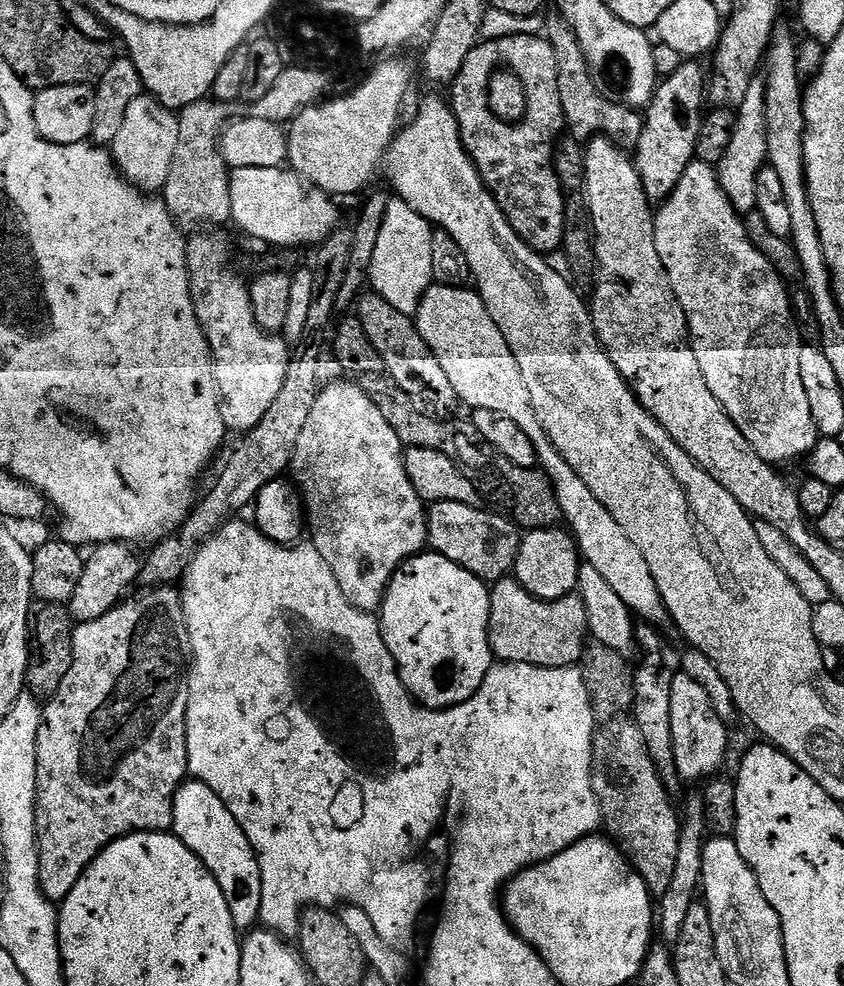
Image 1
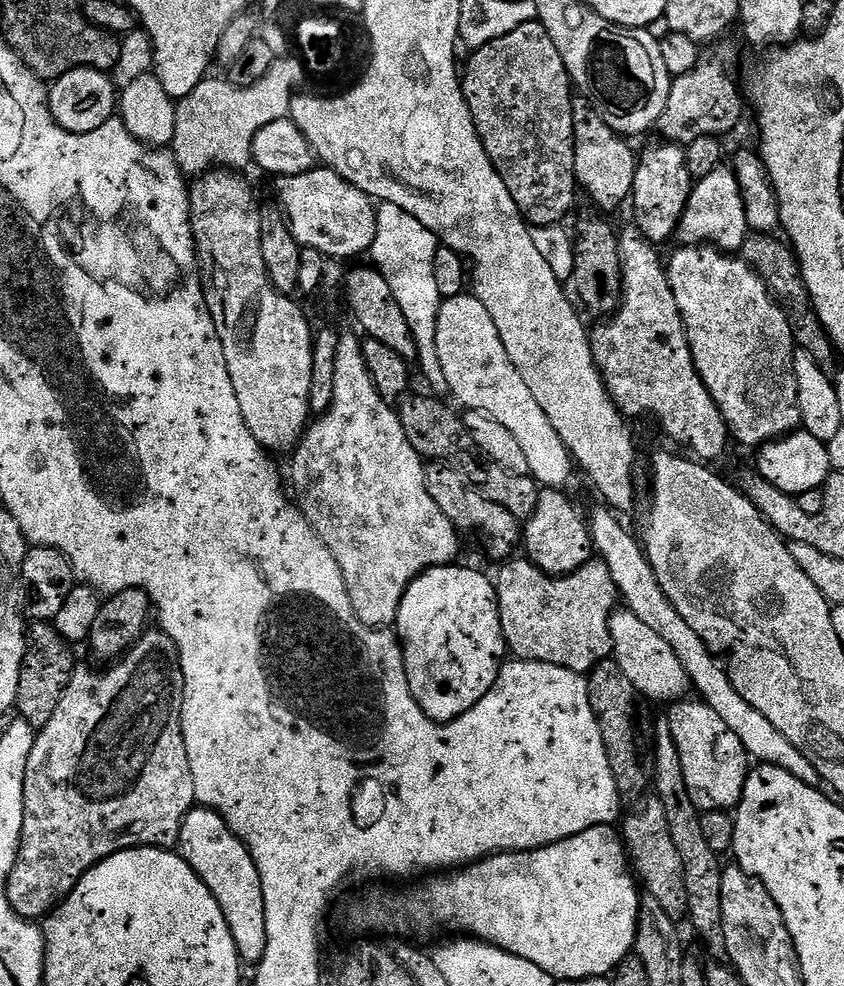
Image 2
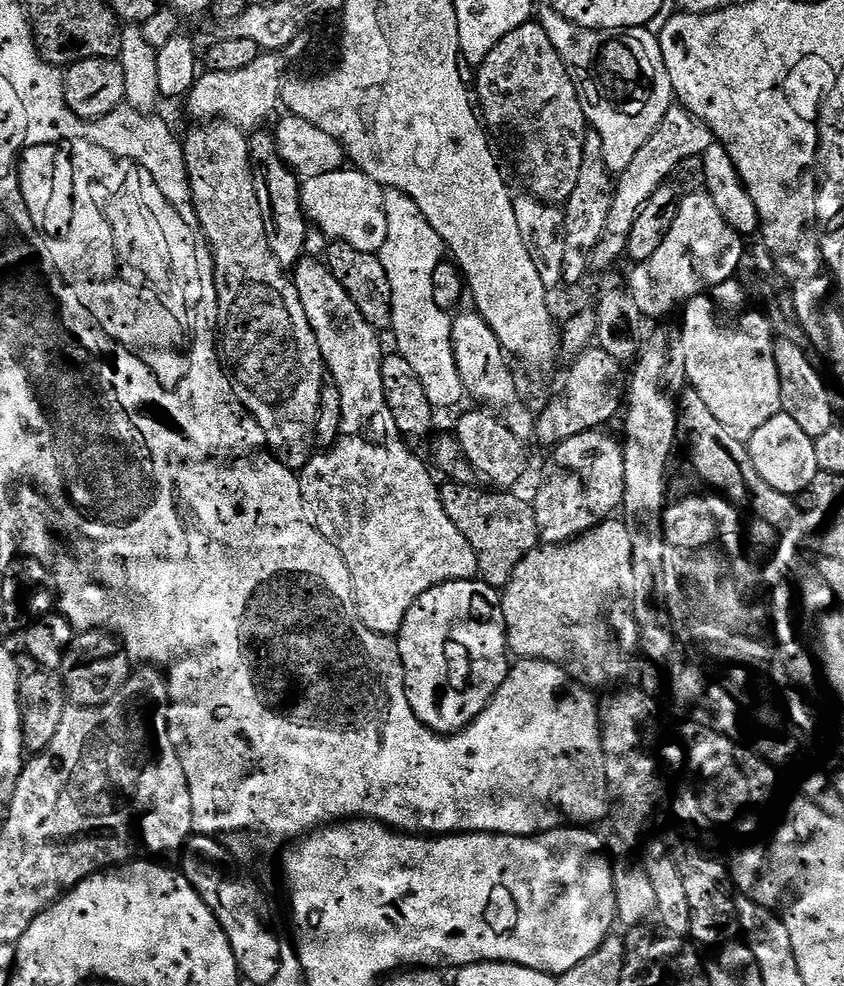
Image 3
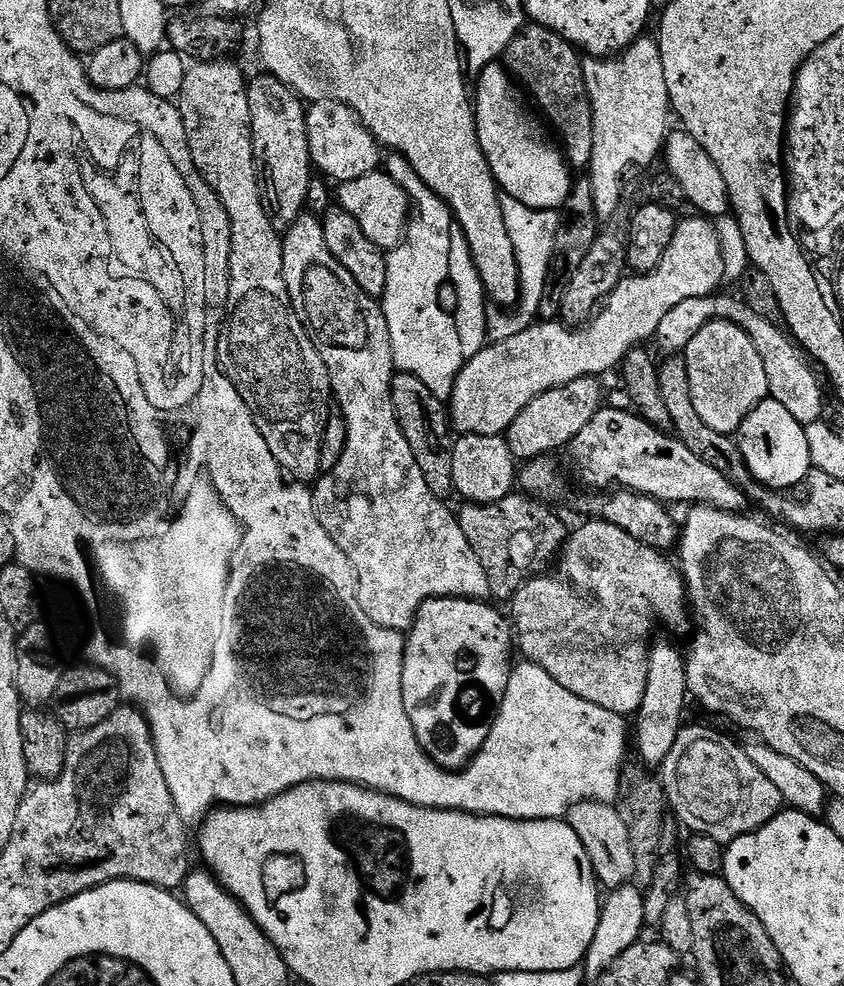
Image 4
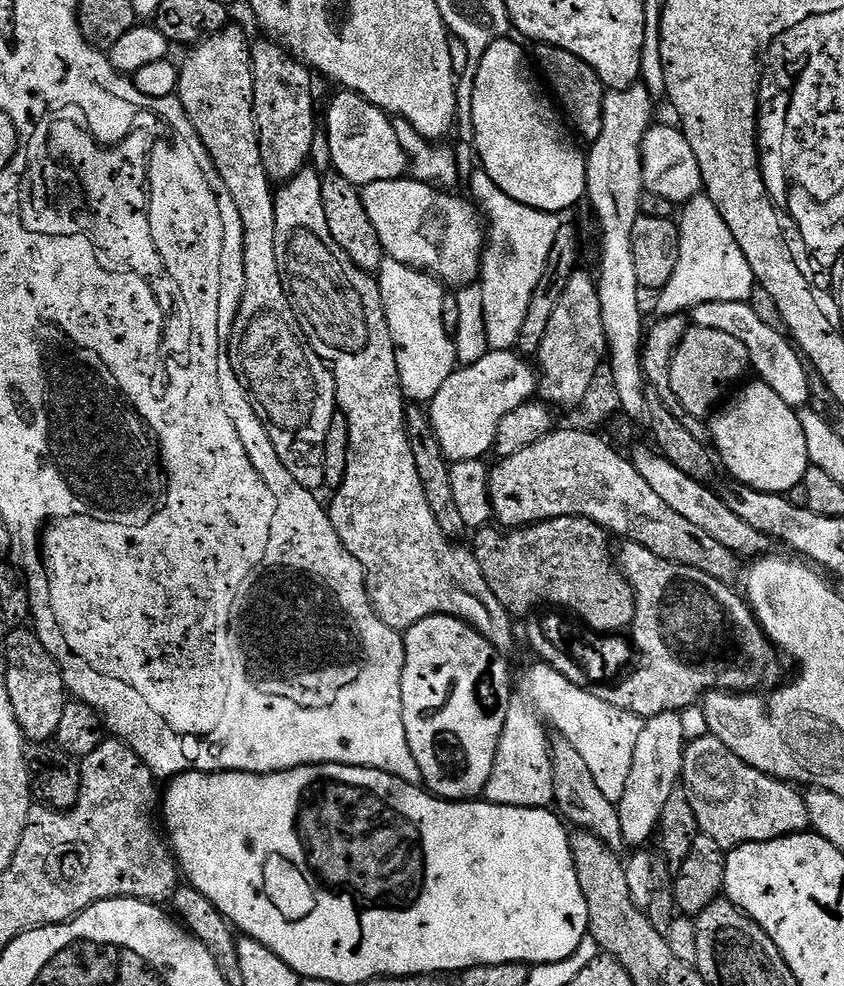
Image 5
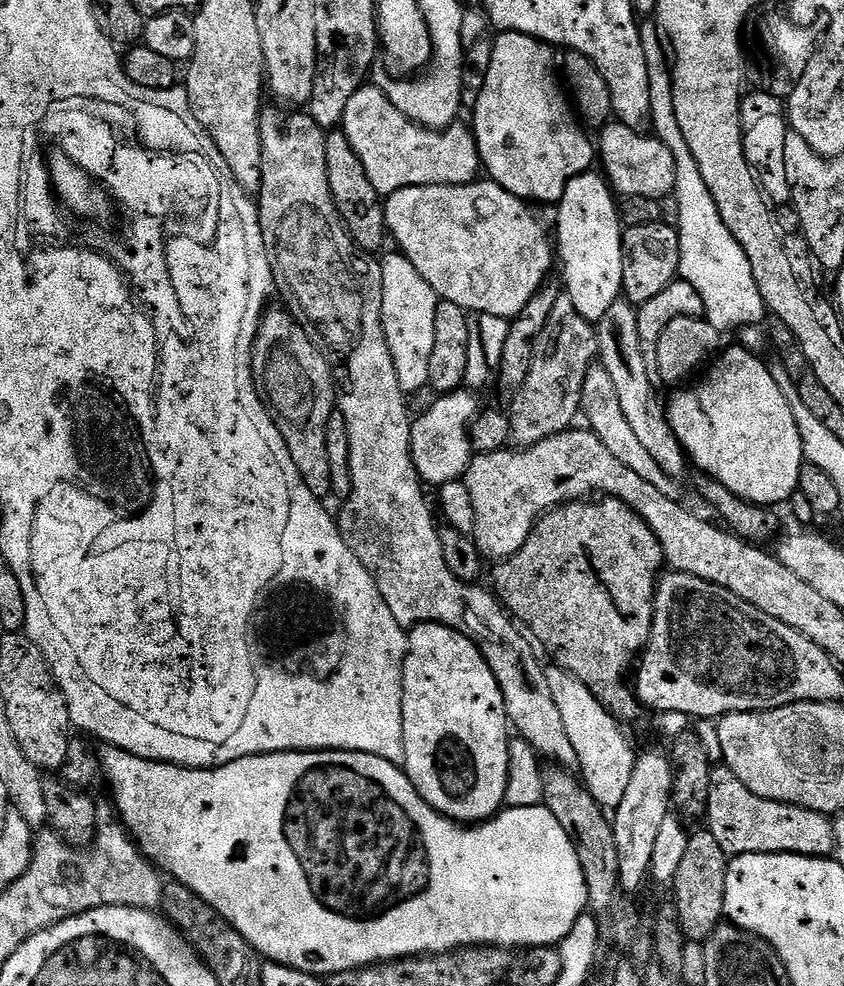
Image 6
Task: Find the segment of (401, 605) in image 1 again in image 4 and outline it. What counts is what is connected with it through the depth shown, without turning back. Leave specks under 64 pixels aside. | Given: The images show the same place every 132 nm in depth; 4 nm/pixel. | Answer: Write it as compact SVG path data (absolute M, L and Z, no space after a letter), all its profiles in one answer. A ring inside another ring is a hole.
M443 596L437 600L427 600L422 607L416 611L416 619L412 621L412 627L407 629L406 643L404 646L404 669L402 670L402 702L406 706L406 714L410 714L410 722L414 726L414 734L418 734L418 742L422 750L435 764L445 770L459 770L467 764L482 750L486 738L492 729L492 723L500 712L500 707L506 694L506 686L510 682L510 674L514 667L512 652L514 656L514 632L509 621L491 603L483 600L459 600L457 596Z

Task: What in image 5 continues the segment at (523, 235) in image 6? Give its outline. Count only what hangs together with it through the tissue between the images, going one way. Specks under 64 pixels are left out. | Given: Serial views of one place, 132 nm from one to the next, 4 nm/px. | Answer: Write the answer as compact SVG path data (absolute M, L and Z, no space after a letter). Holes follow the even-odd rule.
M401 178L363 185L366 214L378 230L385 257L419 268L445 285L471 285L480 275L481 253L486 245L486 224L471 199L452 196L451 191L431 188L421 180Z

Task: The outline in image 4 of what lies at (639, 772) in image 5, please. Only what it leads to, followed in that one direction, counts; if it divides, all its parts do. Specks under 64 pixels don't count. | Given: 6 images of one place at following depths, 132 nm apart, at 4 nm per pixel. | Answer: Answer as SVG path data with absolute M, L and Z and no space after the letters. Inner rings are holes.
M660 640L651 645L648 653L648 682L646 694L638 719L634 724L634 744L640 747L640 756L645 765L663 765L678 738L684 716L684 703L689 703L688 665L683 651L679 652L668 640Z

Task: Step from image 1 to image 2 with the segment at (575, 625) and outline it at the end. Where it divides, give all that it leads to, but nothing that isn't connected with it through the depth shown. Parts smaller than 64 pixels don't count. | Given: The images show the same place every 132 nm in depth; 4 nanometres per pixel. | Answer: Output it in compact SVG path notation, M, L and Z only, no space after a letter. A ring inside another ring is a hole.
M527 558L509 559L507 562L499 565L500 573L494 576L496 586L496 597L498 598L498 606L500 607L500 621L502 622L502 630L504 631L504 643L507 651L511 653L517 660L536 660L540 664L553 664L554 666L562 666L566 670L577 674L587 674L593 668L597 668L602 661L609 659L612 655L612 643L610 642L610 630L608 623L612 617L612 613L618 608L618 593L614 586L614 578L610 578L610 572L606 570L604 561L599 558L593 558L587 564L582 565L578 570L574 570L565 576L548 576L537 564L532 563Z

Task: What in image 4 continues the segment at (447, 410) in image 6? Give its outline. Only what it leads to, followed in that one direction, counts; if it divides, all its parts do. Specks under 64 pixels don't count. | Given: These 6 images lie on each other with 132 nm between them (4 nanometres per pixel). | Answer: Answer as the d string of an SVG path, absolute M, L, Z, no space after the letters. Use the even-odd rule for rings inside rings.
M708 218L695 219L681 219L658 267L653 272L632 274L621 280L587 324L572 327L563 322L533 322L514 338L489 343L476 357L465 360L452 391L451 427L466 436L504 436L510 422L538 394L583 376L600 378L611 368L619 369L631 348L655 337L658 322L674 306L689 298L713 295L726 280L722 246L715 223Z

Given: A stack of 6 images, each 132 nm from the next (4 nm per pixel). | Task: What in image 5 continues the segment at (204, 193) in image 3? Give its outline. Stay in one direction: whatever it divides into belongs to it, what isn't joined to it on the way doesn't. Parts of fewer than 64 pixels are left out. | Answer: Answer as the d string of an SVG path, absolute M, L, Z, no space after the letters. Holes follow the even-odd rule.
M229 26L220 32L214 33L213 36L205 36L189 52L192 53L185 58L184 64L181 63L179 65L180 86L178 98L194 126L194 130L198 134L198 138L202 138L202 146L206 146L206 150L210 154L210 158L214 162L222 182L226 182L226 190L230 190L230 198L234 198L234 206L238 206L238 218L242 218L242 234L244 235L244 293L242 294L242 302L236 315L236 321L232 327L232 339L228 346L228 357L232 359L232 368L235 370L236 375L240 377L240 383L244 386L248 401L252 403L254 414L258 414L258 418L262 422L262 426L266 430L274 450L278 454L280 464L286 466L286 470L292 475L294 482L298 482L298 486L302 486L311 492L319 493L324 488L324 447L326 446L326 434L330 430L330 418L334 418L334 414L338 410L336 383L332 377L331 367L325 364L324 360L312 349L312 343L308 340L305 325L302 323L296 309L293 308L292 301L288 299L288 293L285 292L284 283L282 282L282 274L278 270L278 258L274 254L274 234L276 233L274 230L274 206L276 205L276 197L274 195L273 181L269 180L266 174L266 166L262 166L260 139L256 133L256 115L252 109L252 103L254 102L254 78L252 77L250 40L244 37L242 29Z

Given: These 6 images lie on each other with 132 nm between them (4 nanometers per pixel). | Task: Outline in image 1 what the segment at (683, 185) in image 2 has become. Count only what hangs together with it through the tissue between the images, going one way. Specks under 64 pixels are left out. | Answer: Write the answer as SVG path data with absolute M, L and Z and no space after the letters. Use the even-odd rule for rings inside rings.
M685 59L678 66L678 70L674 70L674 74L663 77L652 96L651 104L643 113L642 138L638 138L638 146L634 149L634 163L642 178L642 190L648 196L649 201L663 202L667 200L678 186L682 174L686 172L686 166L690 166L696 159L696 143L702 119L700 107L706 104L706 68L705 65L703 68L700 64L703 63L699 59Z

